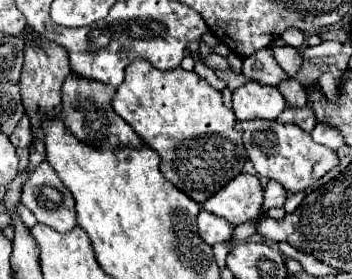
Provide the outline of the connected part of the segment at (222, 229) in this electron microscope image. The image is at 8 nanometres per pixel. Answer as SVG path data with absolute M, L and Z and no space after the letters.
M205 209L199 215L199 233L201 233L201 237L205 237L205 243L209 243L209 245L231 241L233 229L235 229L233 223L229 223L227 219L221 219Z

